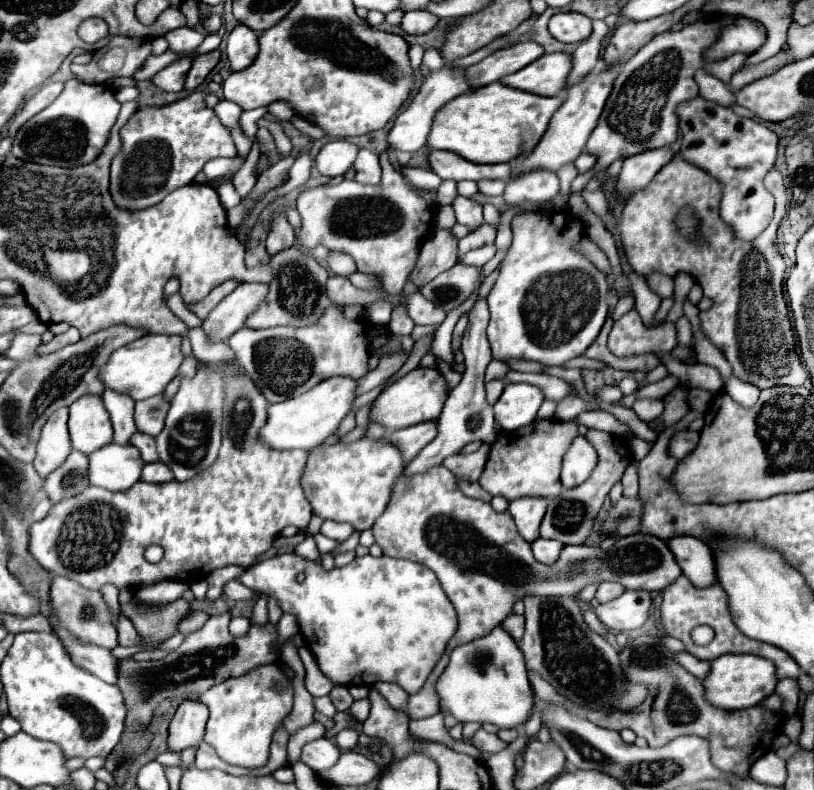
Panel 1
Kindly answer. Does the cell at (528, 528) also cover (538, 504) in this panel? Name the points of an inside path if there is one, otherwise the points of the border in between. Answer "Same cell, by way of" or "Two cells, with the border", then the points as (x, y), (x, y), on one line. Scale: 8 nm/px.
Same cell, by way of (535, 518)

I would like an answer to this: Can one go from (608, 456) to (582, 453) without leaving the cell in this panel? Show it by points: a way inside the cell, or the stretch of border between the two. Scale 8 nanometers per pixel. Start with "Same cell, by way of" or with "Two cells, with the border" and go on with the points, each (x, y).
Two cells, with the border (564, 488), (574, 489), (582, 485), (597, 466), (597, 450), (591, 445), (586, 436)

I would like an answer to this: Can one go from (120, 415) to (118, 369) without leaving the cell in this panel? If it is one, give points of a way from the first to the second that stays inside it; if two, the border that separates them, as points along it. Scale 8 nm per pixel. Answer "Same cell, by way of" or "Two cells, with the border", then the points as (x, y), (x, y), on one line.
Two cells, with the border (106, 388), (116, 389), (122, 391), (123, 393), (127, 393), (127, 395), (130, 395), (136, 402)

